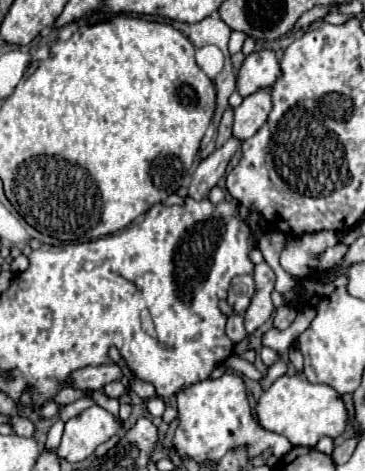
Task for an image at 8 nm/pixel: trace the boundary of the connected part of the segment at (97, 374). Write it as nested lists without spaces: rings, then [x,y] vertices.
[[[117,364],[87,366],[85,370],[77,370],[77,374],[73,374],[71,386],[81,390],[101,390],[105,384],[119,378],[121,378],[121,368]]]

